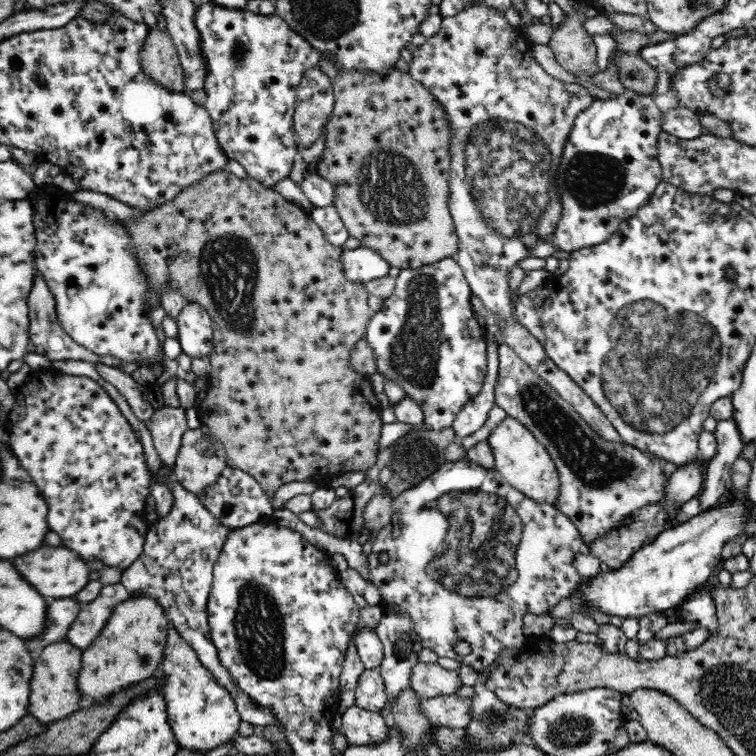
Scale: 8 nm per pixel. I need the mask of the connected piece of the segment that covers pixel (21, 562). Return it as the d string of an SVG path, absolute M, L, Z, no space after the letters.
M44 544L42 548L38 548L34 552L14 558L14 566L26 582L30 582L42 596L49 600L72 598L80 590L86 588L90 582L90 571L86 567L86 563L78 554L72 553L72 550L66 549L62 545L55 548Z

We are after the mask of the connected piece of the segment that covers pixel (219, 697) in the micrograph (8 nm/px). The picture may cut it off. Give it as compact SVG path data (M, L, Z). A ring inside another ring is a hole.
M169 626L164 659L160 662L158 674L163 675L163 698L166 703L168 722L179 748L194 752L210 752L238 735L239 715L232 695L208 670L197 653L190 647L175 628Z

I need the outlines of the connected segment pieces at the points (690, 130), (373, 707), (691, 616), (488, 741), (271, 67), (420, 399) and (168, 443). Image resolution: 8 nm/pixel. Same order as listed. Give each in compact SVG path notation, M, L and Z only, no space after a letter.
M678 107L662 115L662 130L682 140L698 138L702 134L702 127L698 115L688 108Z
M379 668L366 669L361 674L355 688L355 704L364 710L378 713L386 708L388 697Z
M714 581L702 584L694 594L690 594L675 609L676 621L686 624L686 622L698 622L702 628L706 628L709 636L714 636L716 630L720 628L718 617L716 617L716 603L712 599Z
M474 684L474 696L470 698L472 701L472 720L470 724L464 726L463 732L470 749L495 749L498 747L507 747L512 743L521 743L519 739L516 738L517 732L524 732L529 734L527 730L527 722L531 717L532 708L514 708L509 704L504 704L498 697L494 694L494 691L488 690L486 685Z
M203 1L196 7L194 23L201 35L201 50L208 66L203 86L206 94L204 108L212 117L216 139L229 158L238 160L246 169L248 177L274 189L276 182L290 177L297 155L293 127L297 86L302 76L321 62L322 54L294 33L277 14L262 16L246 9L230 10Z
M456 257L443 258L438 262L433 262L426 266L406 267L405 269L401 269L395 279L394 292L388 298L384 299L384 308L373 313L369 318L364 339L374 351L377 372L382 374L384 380L397 382L405 390L407 396L420 405L424 415L424 429L444 430L445 428L451 428L456 414L462 410L462 406L466 402L470 402L480 392L480 388L484 384L484 378L488 374L488 349L486 349L485 330L482 328L477 316L474 315L472 306L473 292L471 291L470 283L466 280L464 269L458 264Z
M181 407L168 408L167 411L155 409L150 422L146 422L150 429L152 442L161 461L173 470L177 454L181 446L182 436L188 430L186 414Z

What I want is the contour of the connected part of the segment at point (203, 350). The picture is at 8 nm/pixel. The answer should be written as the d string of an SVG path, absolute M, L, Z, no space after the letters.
M195 302L187 306L177 318L177 338L184 354L191 358L208 358L214 346L214 324L210 315Z

